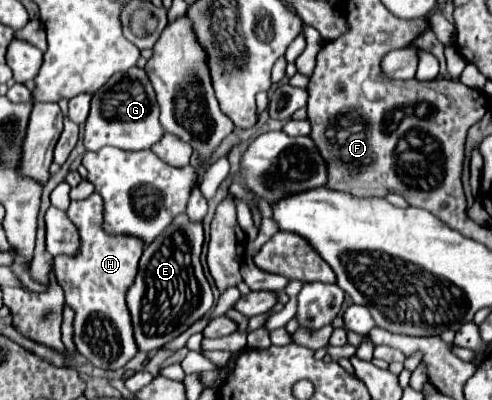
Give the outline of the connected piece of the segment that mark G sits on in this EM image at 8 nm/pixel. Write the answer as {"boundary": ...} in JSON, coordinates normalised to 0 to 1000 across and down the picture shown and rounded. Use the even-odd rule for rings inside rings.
{"boundary":[[[268,165],[256,180],[240,180],[187,240],[187,270],[175,300],[171,365],[175,375],[203,375],[211,365],[232,365],[256,380],[272,375],[305,375],[329,335],[337,335],[325,315],[325,265],[309,220],[309,205],[293,170]]]}

